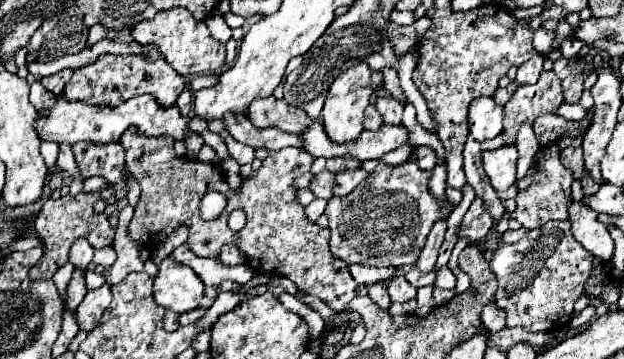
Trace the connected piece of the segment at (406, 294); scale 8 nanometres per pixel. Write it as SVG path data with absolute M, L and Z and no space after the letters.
M396 276L388 284L388 294L392 302L406 302L410 298L416 298L416 288L404 276Z

